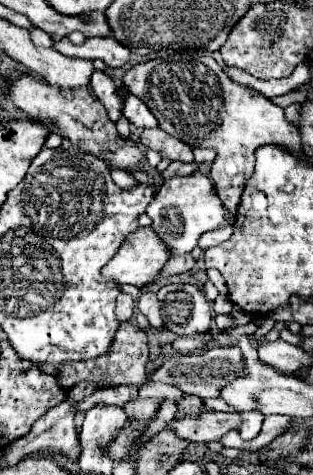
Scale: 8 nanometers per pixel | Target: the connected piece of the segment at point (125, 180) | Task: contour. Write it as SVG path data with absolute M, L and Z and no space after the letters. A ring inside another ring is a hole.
M112 169L112 177L120 189L134 189L134 185L138 183L130 171L122 171L122 169Z

